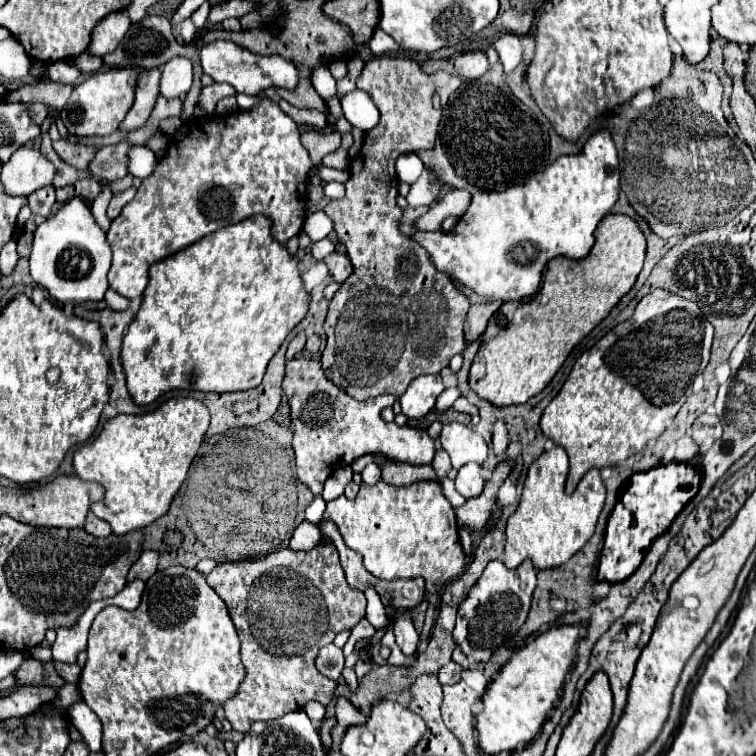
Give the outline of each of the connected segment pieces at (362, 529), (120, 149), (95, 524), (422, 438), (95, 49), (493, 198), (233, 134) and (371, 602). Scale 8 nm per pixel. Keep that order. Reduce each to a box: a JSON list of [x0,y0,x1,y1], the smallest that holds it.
[[323,480,467,594],[89,144,131,184],[83,512,111,538],[283,356,435,494],[89,12,131,56],[413,130,619,300],[107,98,313,300],[365,588,387,630]]

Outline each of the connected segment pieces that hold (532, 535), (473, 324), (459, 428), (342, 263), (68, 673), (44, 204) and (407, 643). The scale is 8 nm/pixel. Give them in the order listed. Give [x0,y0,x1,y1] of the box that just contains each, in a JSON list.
[[503,446,605,570],[465,302,501,344],[441,422,487,470],[325,250,353,282],[55,662,81,684],[27,186,55,218],[393,610,419,656]]

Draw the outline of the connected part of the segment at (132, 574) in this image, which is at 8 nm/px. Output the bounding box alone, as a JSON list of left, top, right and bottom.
[127,550,159,580]

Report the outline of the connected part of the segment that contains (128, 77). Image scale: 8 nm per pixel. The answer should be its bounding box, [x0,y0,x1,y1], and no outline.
[61,68,137,138]

